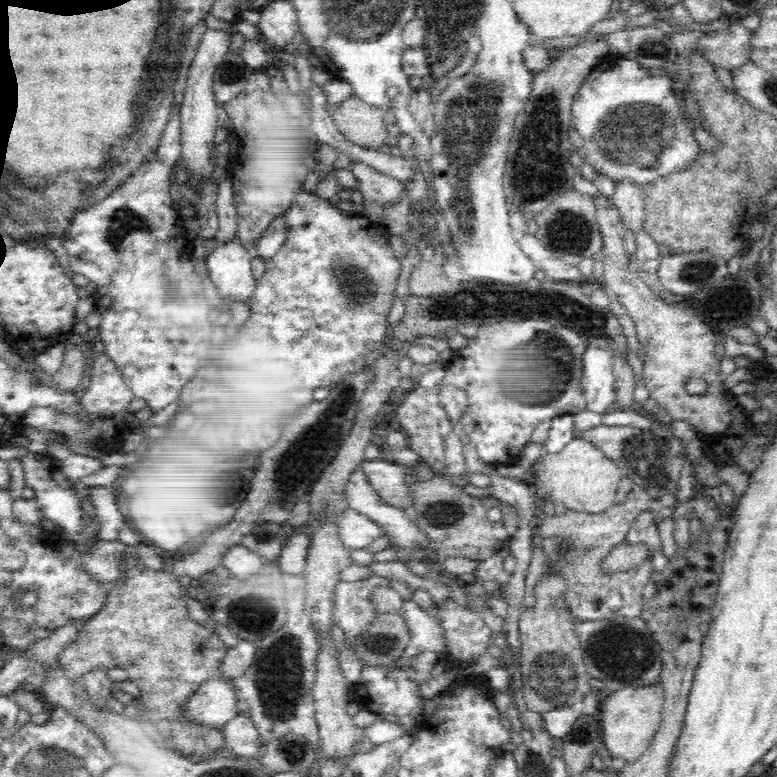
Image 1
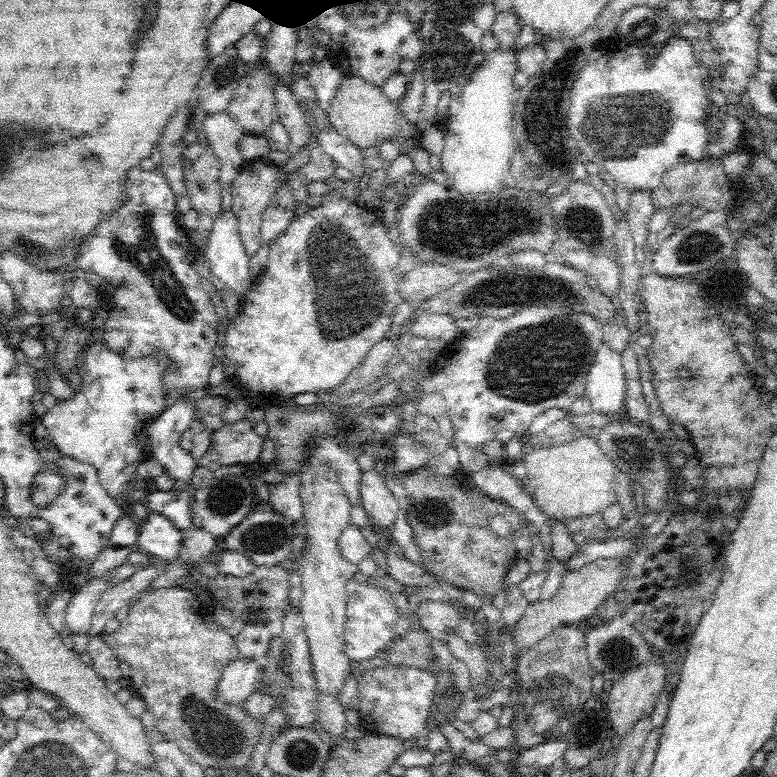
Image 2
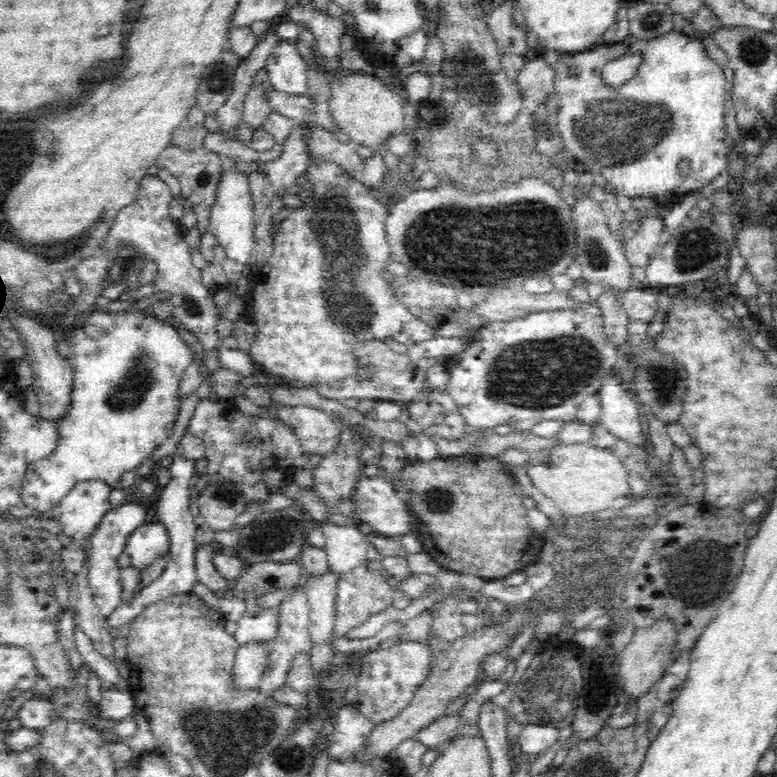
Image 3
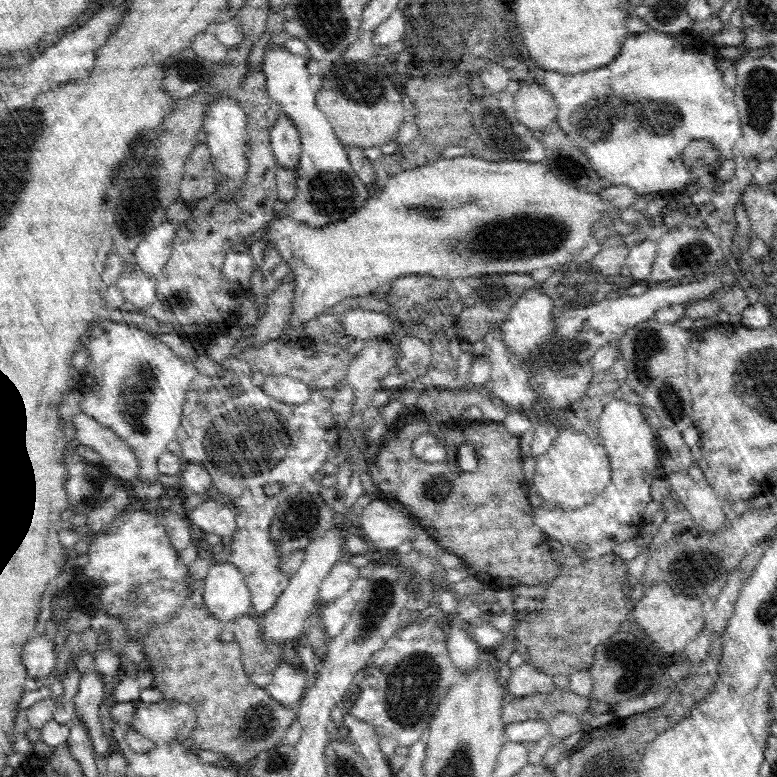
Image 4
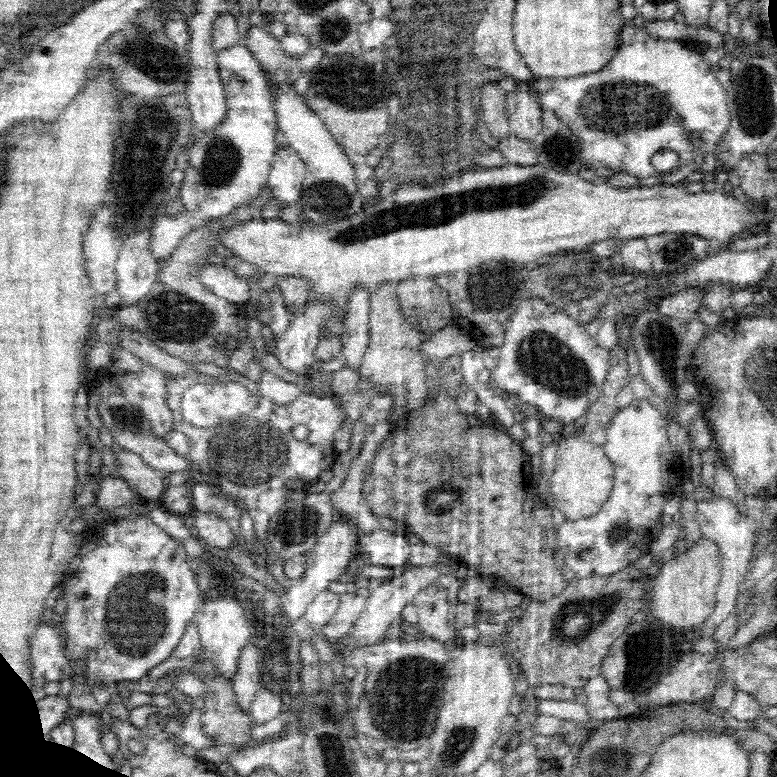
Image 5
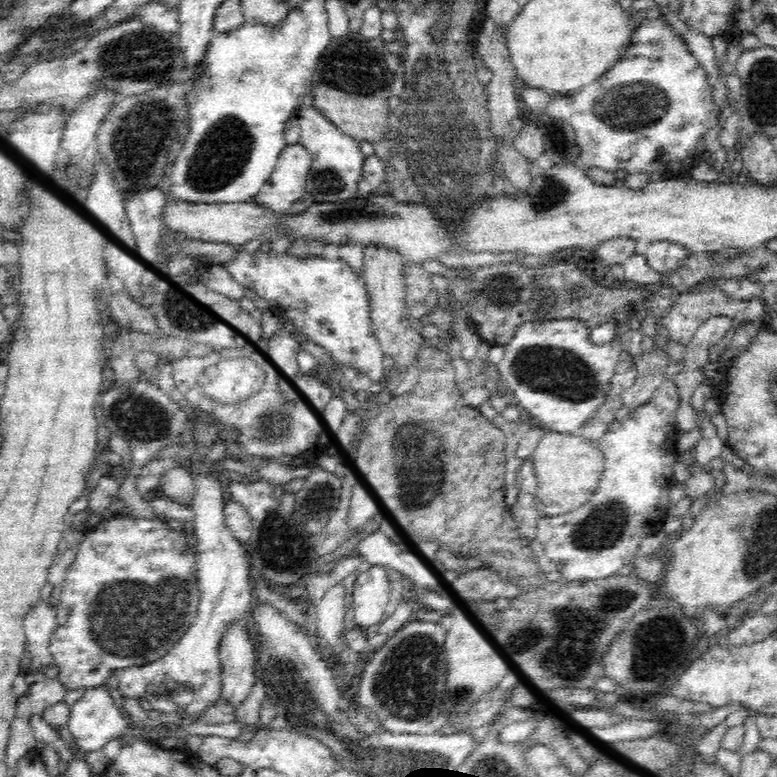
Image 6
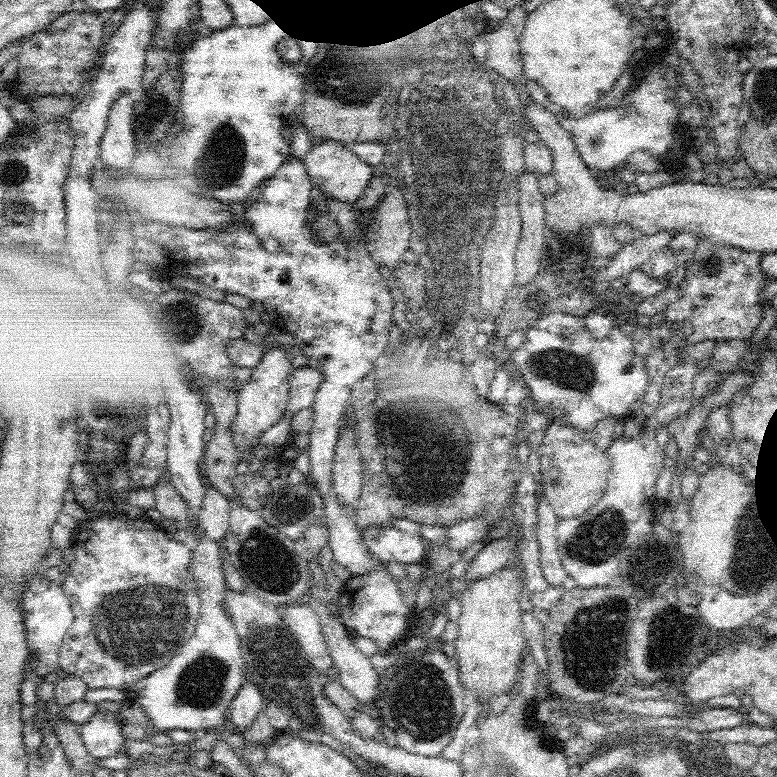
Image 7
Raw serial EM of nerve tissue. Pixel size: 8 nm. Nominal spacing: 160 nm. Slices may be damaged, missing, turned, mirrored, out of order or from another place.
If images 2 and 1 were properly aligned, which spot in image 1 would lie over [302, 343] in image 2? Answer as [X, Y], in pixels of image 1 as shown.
[307, 336]

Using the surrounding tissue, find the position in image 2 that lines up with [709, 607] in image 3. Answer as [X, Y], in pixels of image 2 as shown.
[701, 605]

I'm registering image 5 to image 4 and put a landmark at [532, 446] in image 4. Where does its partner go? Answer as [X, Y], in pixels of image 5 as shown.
[541, 457]

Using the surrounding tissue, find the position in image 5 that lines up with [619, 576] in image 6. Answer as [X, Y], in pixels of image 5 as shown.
[628, 581]

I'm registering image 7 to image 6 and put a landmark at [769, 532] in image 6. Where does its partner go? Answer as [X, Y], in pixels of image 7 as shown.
[759, 535]

